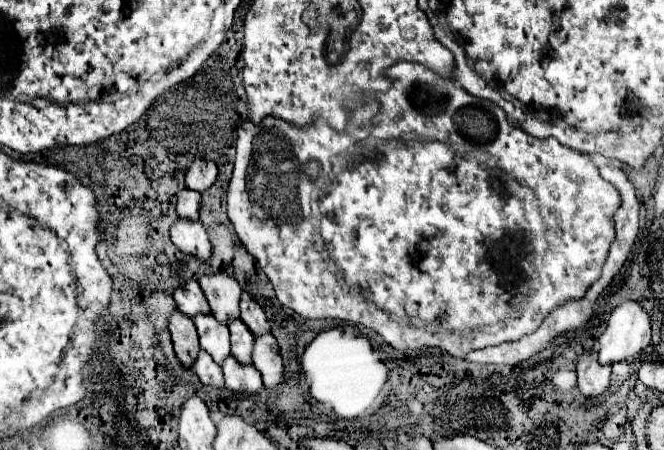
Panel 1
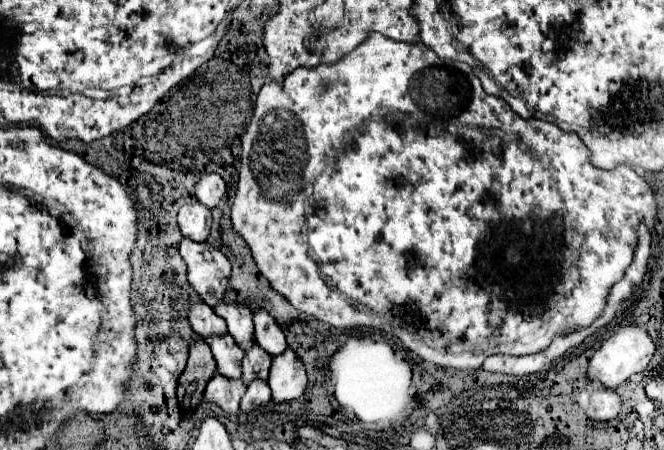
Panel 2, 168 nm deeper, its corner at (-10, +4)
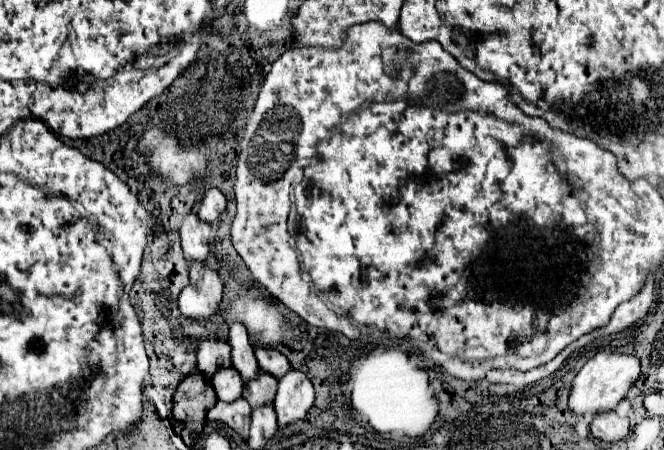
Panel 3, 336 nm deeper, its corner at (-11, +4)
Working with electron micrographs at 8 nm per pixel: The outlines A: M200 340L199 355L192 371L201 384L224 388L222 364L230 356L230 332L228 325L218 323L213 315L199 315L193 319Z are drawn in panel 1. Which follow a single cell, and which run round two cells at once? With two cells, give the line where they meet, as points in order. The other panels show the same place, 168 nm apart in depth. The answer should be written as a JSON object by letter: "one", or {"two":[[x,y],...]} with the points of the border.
{"A":{"two":[[202,348],[216,363],[221,365]]}}

